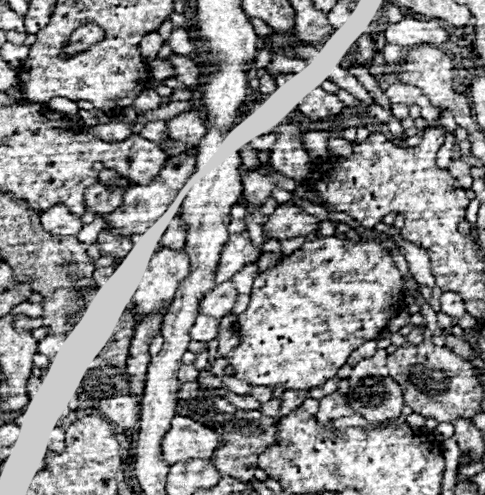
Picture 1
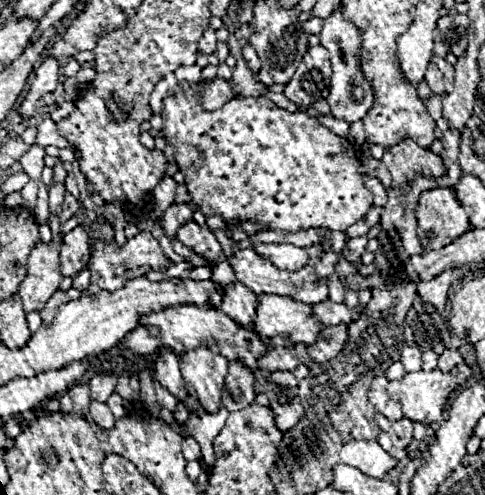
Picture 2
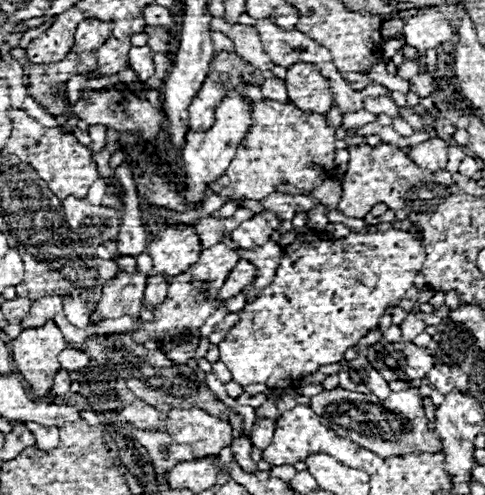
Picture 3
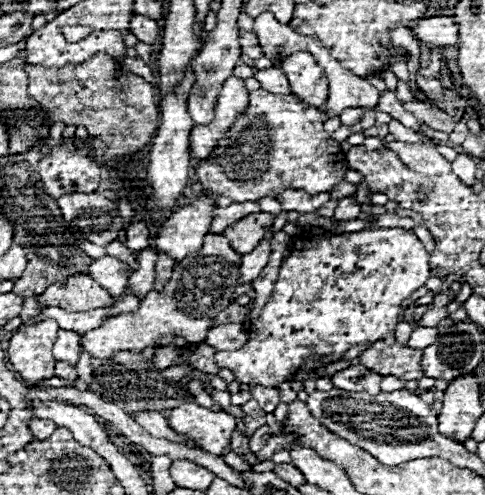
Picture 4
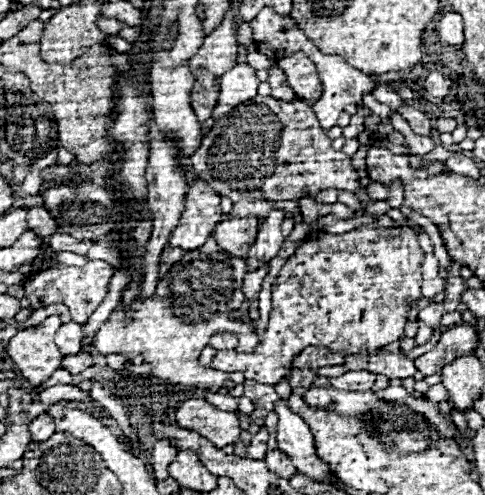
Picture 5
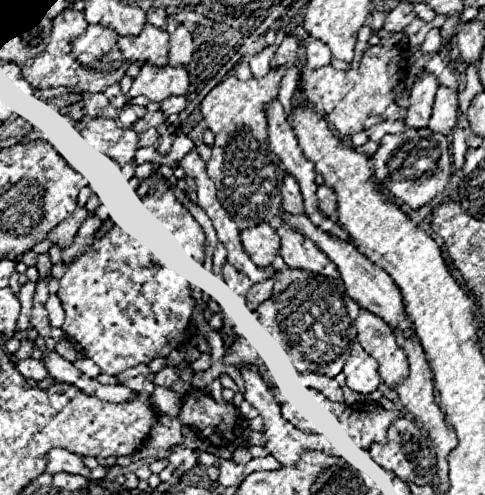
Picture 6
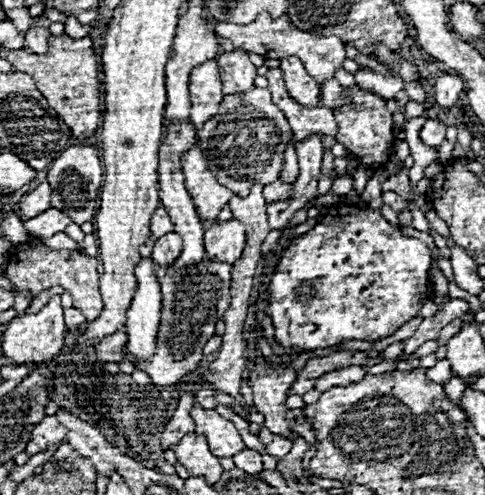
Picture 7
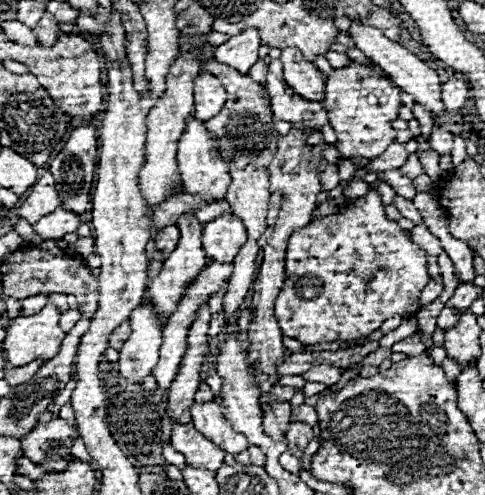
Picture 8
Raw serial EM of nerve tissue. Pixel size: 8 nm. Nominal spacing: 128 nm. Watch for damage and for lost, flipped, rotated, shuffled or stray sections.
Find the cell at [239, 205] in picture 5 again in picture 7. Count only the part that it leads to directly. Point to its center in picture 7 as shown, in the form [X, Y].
[278, 191]

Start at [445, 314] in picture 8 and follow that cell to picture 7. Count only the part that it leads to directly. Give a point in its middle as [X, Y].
[447, 333]

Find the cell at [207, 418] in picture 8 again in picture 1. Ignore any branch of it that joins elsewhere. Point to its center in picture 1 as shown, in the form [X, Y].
[187, 440]

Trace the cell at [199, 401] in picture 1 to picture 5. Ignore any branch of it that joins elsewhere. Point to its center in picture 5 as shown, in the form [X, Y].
[257, 449]

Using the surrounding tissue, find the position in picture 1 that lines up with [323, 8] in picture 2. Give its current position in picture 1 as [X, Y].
[429, 426]

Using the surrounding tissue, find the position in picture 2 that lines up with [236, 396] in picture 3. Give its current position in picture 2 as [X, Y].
[385, 194]

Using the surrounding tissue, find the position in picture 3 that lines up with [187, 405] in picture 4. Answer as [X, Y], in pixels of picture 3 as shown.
[191, 405]

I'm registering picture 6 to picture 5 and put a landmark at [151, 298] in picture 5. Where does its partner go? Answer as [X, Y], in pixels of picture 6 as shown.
[276, 141]

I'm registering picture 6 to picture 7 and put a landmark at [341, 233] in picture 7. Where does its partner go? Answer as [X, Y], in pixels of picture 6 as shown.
[173, 326]

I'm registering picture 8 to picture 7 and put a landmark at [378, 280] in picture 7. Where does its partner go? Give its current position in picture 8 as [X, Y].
[378, 278]

